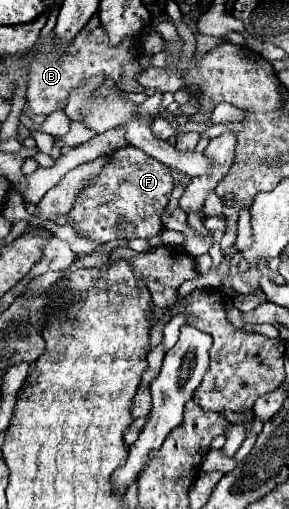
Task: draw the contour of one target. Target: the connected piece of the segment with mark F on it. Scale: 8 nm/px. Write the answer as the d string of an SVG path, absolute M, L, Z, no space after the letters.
M131 145L117 149L105 163L101 173L79 193L73 209L69 211L71 227L79 237L87 237L97 243L113 239L151 239L161 227L159 209L167 207L173 191L173 177L169 169Z

